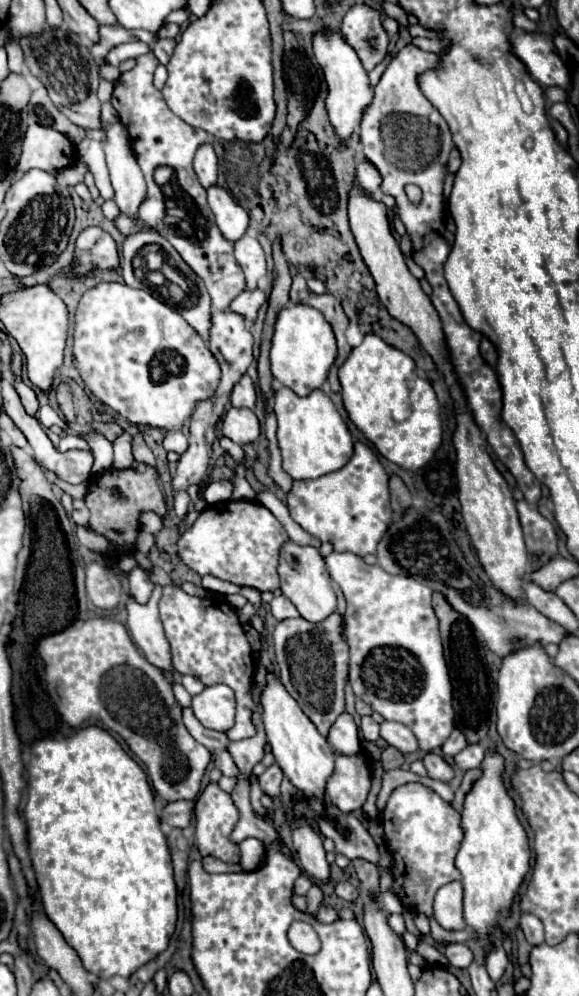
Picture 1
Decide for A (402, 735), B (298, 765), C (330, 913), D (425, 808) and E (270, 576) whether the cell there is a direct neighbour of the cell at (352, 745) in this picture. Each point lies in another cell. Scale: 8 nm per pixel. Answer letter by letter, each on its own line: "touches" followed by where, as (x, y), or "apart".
A: apart
B: touches (330, 745)
C: apart
D: apart
E: apart

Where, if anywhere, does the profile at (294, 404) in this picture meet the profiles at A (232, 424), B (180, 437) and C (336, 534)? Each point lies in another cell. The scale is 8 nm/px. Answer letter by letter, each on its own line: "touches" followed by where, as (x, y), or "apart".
A: apart
B: apart
C: touches (329, 472)

